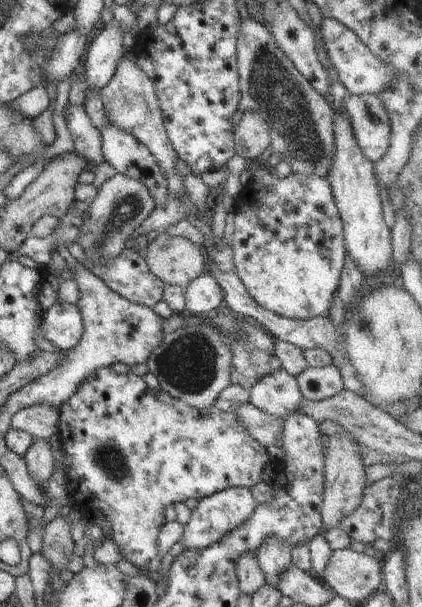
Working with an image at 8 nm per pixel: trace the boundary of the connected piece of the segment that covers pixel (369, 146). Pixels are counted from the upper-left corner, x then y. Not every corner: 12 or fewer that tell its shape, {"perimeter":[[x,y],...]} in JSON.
{"perimeter":[[347,94],[363,155],[386,156],[392,119],[377,94]]}

